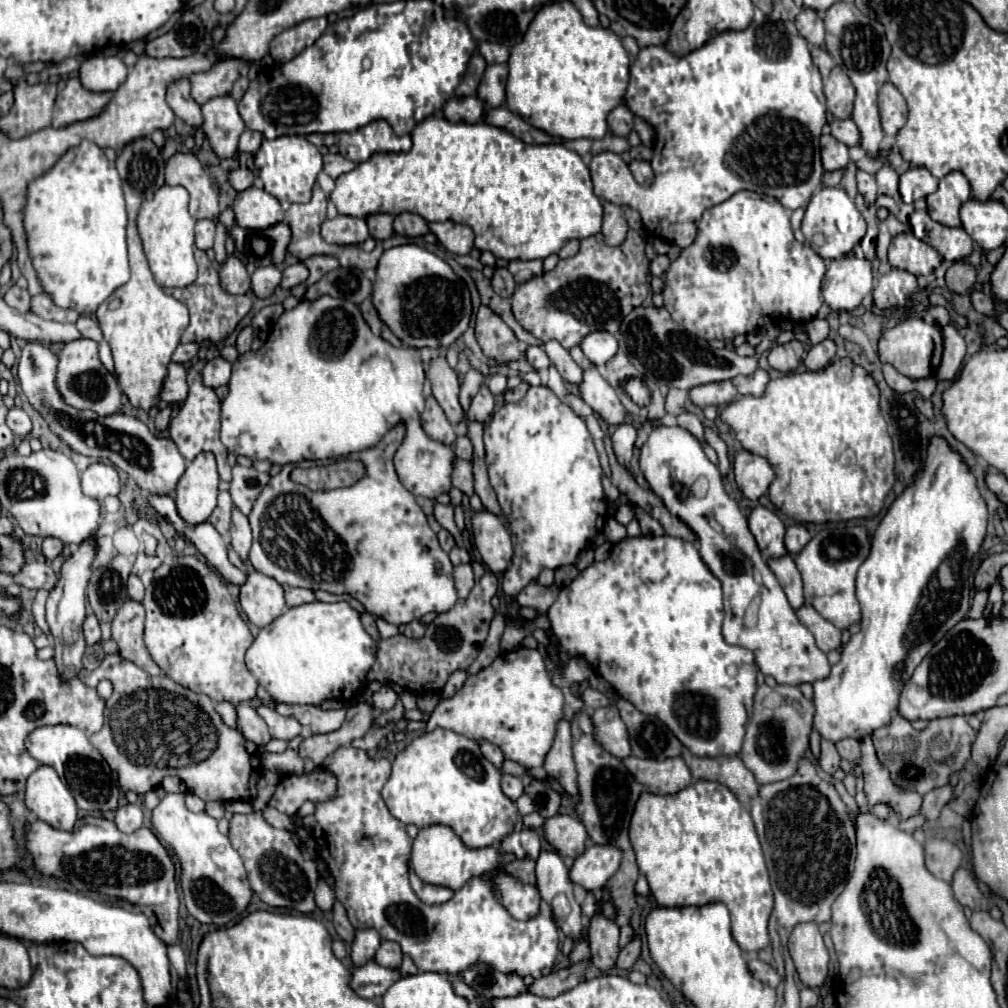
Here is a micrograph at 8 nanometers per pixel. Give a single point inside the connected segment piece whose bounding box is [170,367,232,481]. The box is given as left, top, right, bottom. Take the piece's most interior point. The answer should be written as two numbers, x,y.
195,429

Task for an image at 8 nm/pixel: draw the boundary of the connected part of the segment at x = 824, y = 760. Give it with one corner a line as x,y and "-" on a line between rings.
822,739
822,755
820,755
820,767
826,773
834,773
840,767
840,755
834,747
834,743

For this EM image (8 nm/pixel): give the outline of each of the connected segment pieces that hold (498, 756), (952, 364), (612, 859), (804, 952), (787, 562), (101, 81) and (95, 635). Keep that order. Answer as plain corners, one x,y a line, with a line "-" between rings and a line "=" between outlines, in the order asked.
478,741
478,745
480,745
482,755
484,755
488,761
492,761
496,767
500,767
500,765
502,765
504,755
502,755
502,751
500,751
496,745
492,745
490,741
=
954,325
942,327
943,354
940,365
936,369
937,381
954,380
958,375
966,354
966,343
964,338
=
590,845
570,867
570,881
586,891
602,889
620,867
620,849
612,845
=
800,923
788,941
790,957
796,965
802,985
818,989
828,975
828,951
816,923
=
792,555
770,559
768,567
776,575
776,579
780,581
792,609
798,611
804,605
804,593
802,593
802,577
798,573
798,567
796,567
=
94,55
80,65
80,81
92,93
116,91
128,75
128,67
120,57
=
88,615
84,621
84,639
86,645
94,645
100,641
100,625
96,621
96,615

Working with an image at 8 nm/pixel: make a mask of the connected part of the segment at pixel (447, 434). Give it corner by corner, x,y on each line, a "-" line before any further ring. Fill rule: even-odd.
434,397
426,399
426,409
422,413
422,427
428,433
428,437
432,437
436,441
442,441
446,445
452,445
456,441
454,427
446,419
442,407
438,405
438,401

